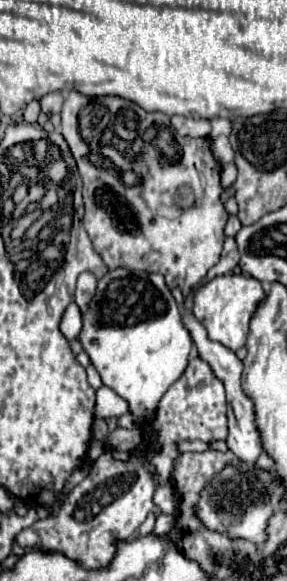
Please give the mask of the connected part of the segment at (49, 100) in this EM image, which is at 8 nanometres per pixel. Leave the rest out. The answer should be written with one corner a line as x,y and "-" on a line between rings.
50,92
50,94
46,94
44,98
40,98
40,104
42,104
42,112
46,112
46,114
56,114
56,112
62,110
64,94
62,94
62,92

